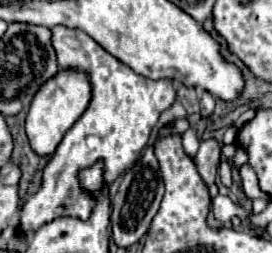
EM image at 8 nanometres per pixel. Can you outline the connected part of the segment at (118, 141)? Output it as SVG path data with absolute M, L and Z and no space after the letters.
M54 25L50 31L60 69L76 67L86 71L92 83L92 101L44 165L40 189L24 201L16 227L18 235L32 235L44 223L50 223L56 217L76 217L86 221L96 205L96 199L80 185L80 169L88 169L102 161L104 185L112 185L124 169L130 169L140 159L160 113L176 101L176 91L168 79L152 81L134 73L128 65L106 53L84 31L62 25Z

